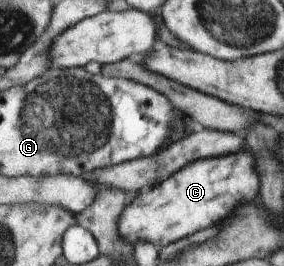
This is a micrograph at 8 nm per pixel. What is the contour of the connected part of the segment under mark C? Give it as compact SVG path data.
M249 150L191 162L171 174L171 178L157 184L151 192L143 190L132 202L127 202L125 214L121 214L121 236L131 244L137 240L147 240L157 248L163 248L195 234L197 230L219 224L241 204L253 202L259 194L259 186L255 156Z

